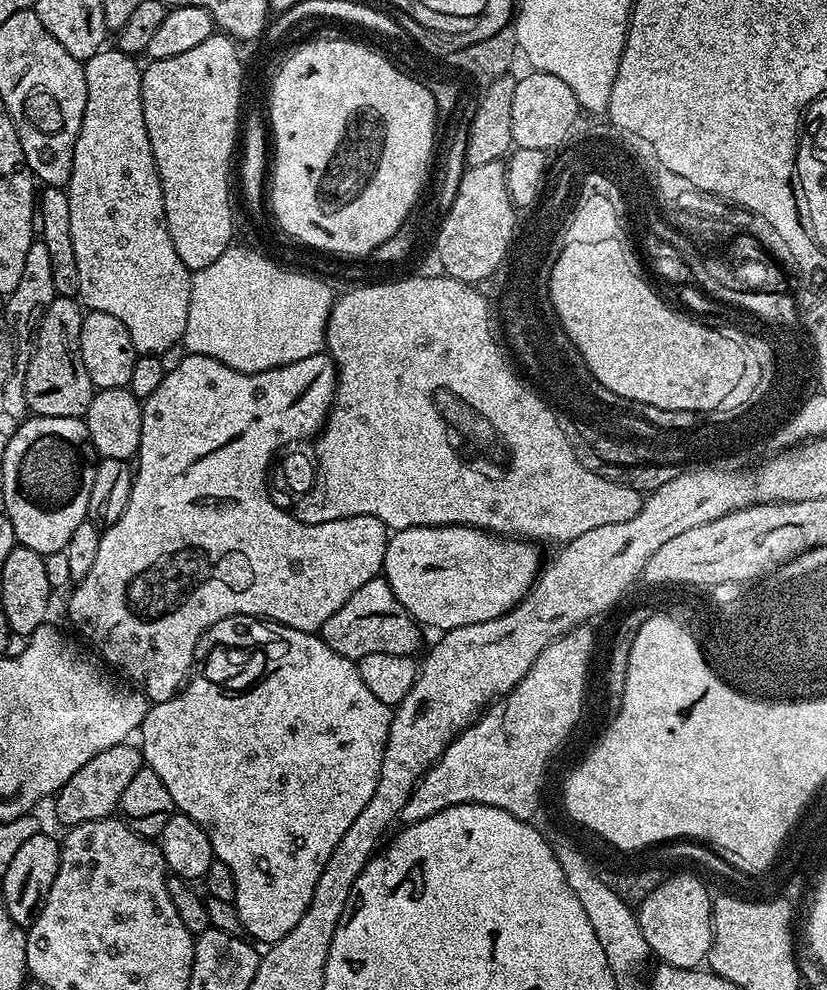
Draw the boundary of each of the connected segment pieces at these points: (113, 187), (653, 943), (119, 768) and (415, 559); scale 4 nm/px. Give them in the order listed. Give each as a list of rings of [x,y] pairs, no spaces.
[[[108,46],[89,60],[83,61],[86,74],[86,110],[82,118],[80,133],[74,146],[74,166],[66,185],[68,201],[70,202],[70,242],[74,242],[74,258],[78,258],[78,282],[80,283],[79,299],[85,309],[102,314],[111,314],[118,318],[126,330],[130,330],[130,342],[134,342],[137,353],[146,356],[161,356],[166,350],[179,345],[184,339],[186,318],[190,314],[190,294],[192,293],[192,272],[178,258],[178,250],[174,250],[174,242],[170,238],[170,230],[166,222],[164,209],[164,195],[162,182],[154,162],[154,154],[150,146],[150,138],[146,130],[146,118],[142,114],[142,68],[136,65],[137,61],[125,52]]]
[[[680,872],[677,876],[670,875],[667,878],[664,878],[660,885],[657,886],[655,890],[648,897],[645,898],[644,901],[638,904],[638,919],[640,921],[640,929],[642,930],[642,934],[646,938],[646,942],[648,943],[649,953],[657,961],[663,962],[665,964],[669,964],[670,966],[674,966],[675,968],[698,968],[701,967],[707,961],[708,952],[712,948],[712,901],[714,899],[713,893],[708,893],[708,888],[703,884],[702,881],[699,880],[696,876],[691,876],[688,872]]]
[[[132,742],[110,746],[110,750],[94,754],[94,758],[90,758],[90,762],[86,762],[86,766],[82,766],[82,770],[78,770],[78,774],[74,774],[74,778],[70,778],[70,782],[66,782],[66,786],[56,793],[57,818],[64,826],[109,819],[117,811],[126,785],[142,767],[145,767],[144,753]]]
[[[465,524],[418,526],[401,532],[393,531],[389,535],[382,576],[417,624],[429,624],[439,630],[470,626],[474,622],[490,622],[490,618],[506,614],[528,595],[542,571],[540,552],[536,548],[539,547],[535,543],[523,538],[498,536],[495,532]]]

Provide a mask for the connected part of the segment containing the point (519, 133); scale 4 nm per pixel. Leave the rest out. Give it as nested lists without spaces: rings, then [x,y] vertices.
[[[528,70],[524,77],[519,77],[514,86],[514,102],[510,102],[510,134],[516,148],[542,150],[551,153],[572,132],[576,124],[576,115],[582,109],[574,90],[557,78],[555,74],[546,74]]]

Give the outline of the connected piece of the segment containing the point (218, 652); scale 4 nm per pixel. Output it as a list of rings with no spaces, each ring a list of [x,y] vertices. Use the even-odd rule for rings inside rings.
[[[222,618],[222,622],[214,622],[207,632],[202,634],[200,645],[196,647],[196,659],[194,675],[199,680],[205,680],[224,696],[224,700],[234,698],[238,694],[250,694],[252,685],[261,678],[266,678],[272,672],[273,666],[278,662],[280,655],[278,649],[284,644],[284,625],[265,622],[260,618]]]

